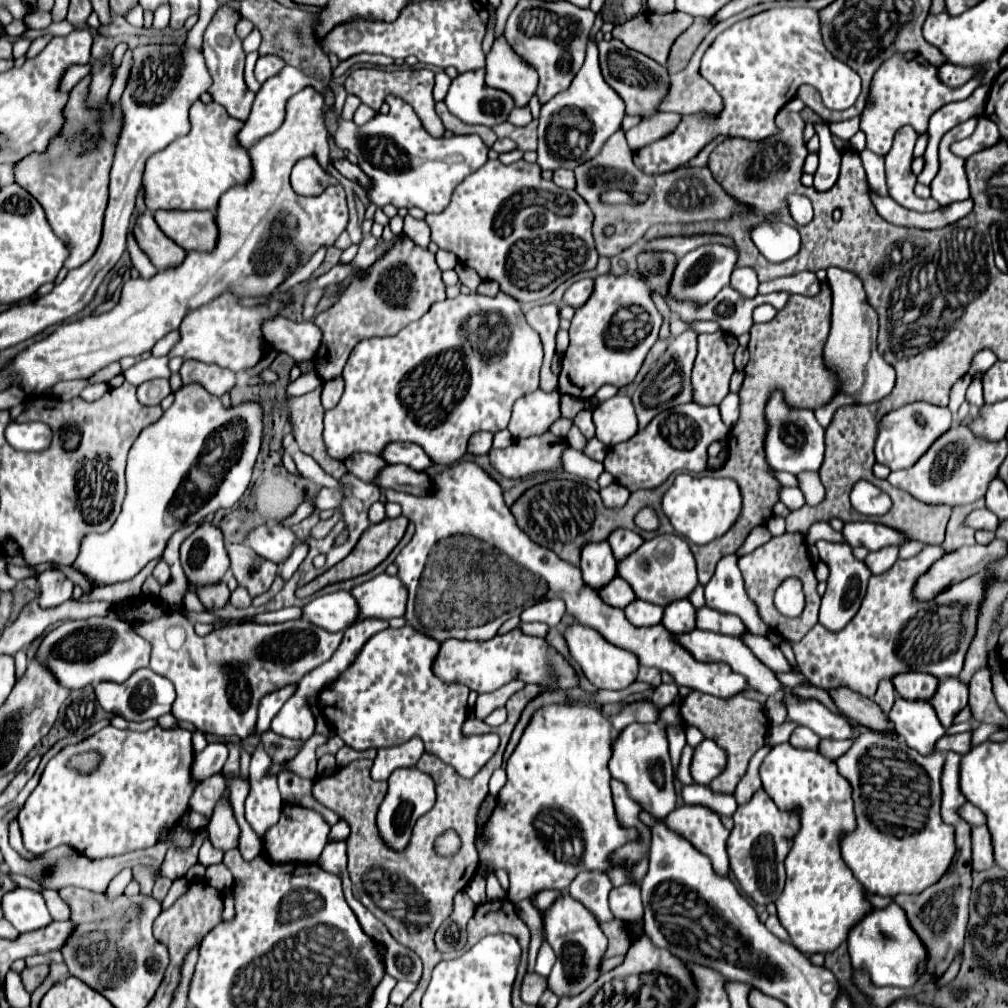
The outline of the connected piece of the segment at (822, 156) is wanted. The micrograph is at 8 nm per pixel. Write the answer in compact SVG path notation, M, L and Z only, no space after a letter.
M821 122L815 124L815 132L819 136L821 142L821 150L819 150L819 168L813 174L813 188L817 192L825 192L829 190L839 176L839 164L841 164L841 154L837 152L831 134L829 134L829 124Z

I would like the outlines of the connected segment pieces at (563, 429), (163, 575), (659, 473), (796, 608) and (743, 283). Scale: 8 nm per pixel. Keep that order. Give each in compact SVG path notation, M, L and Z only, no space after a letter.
M560 417L549 428L556 436L565 437L572 426L572 420Z
M159 562L157 566L155 566L155 570L153 570L153 576L157 578L157 582L163 586L163 584L167 584L169 580L171 580L171 572L169 572L169 566L167 566L167 562Z
M679 404L657 414L643 430L639 430L631 440L615 444L609 448L607 458L603 460L605 470L613 478L635 490L653 490L661 486L673 472L703 472L707 468L707 448L711 442L723 440L729 434L729 428L723 424L717 406L699 406L699 404Z
M797 578L793 580L785 580L777 594L775 594L775 606L779 608L779 612L783 616L799 616L803 606L805 606L805 596L803 596L803 588L801 588L801 582Z
M735 268L731 276L731 286L747 298L757 296L757 274L753 268Z

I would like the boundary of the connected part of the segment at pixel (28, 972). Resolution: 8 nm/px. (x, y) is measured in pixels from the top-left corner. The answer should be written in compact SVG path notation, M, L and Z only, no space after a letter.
M37 964L37 966L33 966L33 968L25 966L23 972L21 972L21 982L23 982L25 990L27 990L27 992L33 992L33 990L45 980L47 972L49 972L49 968L47 968L45 964Z

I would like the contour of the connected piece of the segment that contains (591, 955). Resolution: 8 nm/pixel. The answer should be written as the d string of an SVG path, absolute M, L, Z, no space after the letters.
M561 890L551 908L543 912L543 928L545 928L545 940L557 954L557 964L553 966L553 972L549 976L549 988L559 998L583 992L599 976L599 964L603 952L607 950L607 938L599 928L599 922L581 902L571 898L567 890Z

